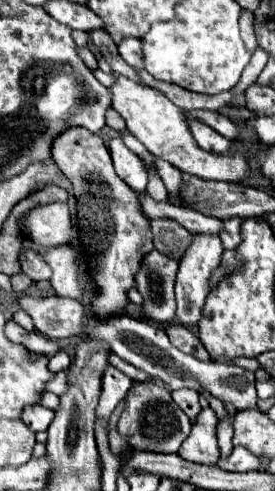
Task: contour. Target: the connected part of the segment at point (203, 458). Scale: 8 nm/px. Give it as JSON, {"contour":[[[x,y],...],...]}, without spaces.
{"contour":[[[211,407],[197,415],[197,423],[191,427],[189,437],[183,441],[179,455],[193,463],[215,465],[221,453],[217,445],[217,415]]]}

